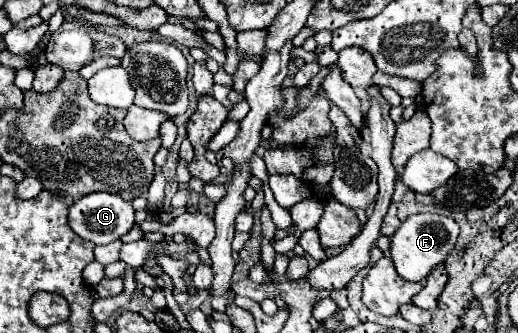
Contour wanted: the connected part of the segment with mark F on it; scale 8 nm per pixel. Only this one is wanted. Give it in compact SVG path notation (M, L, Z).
M432 213L410 215L390 237L390 255L398 275L406 281L424 281L428 271L432 271L432 267L440 265L448 257L448 253L456 243L458 233L460 233L460 227L450 217L432 215Z

